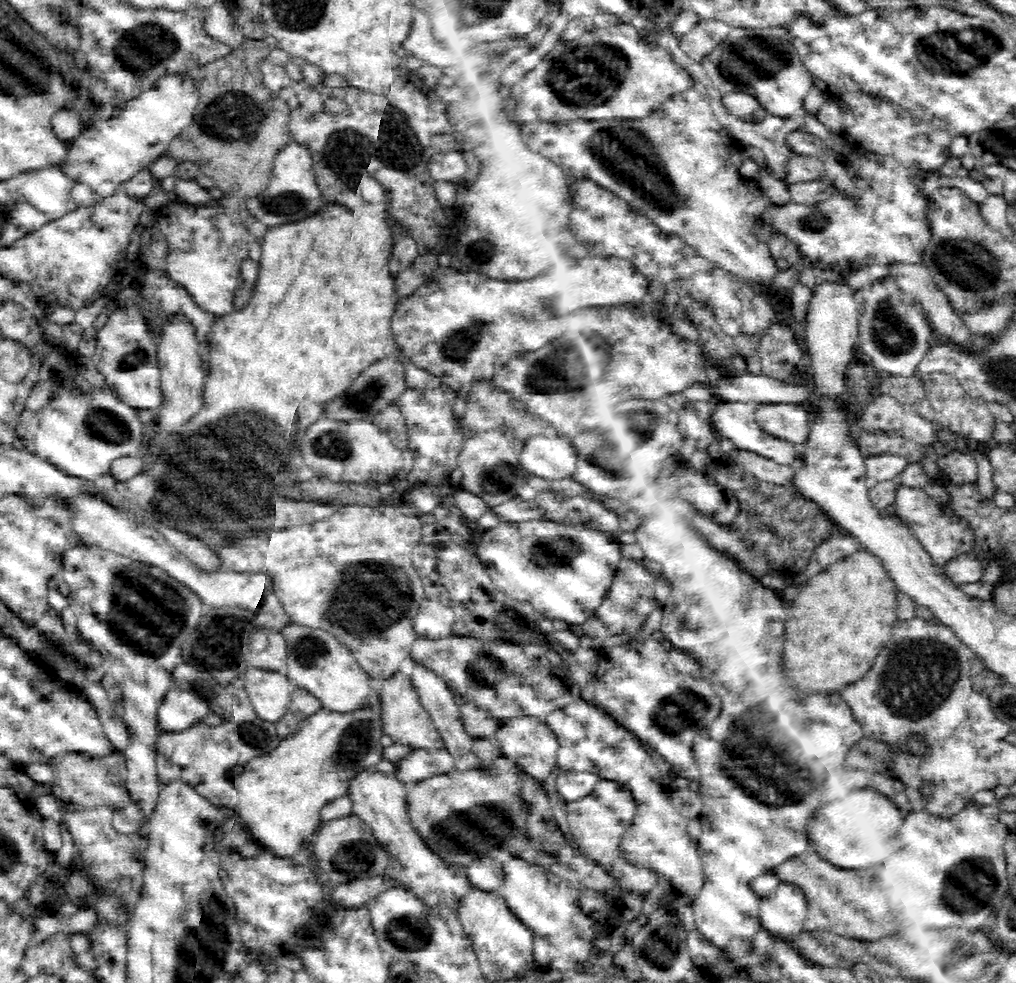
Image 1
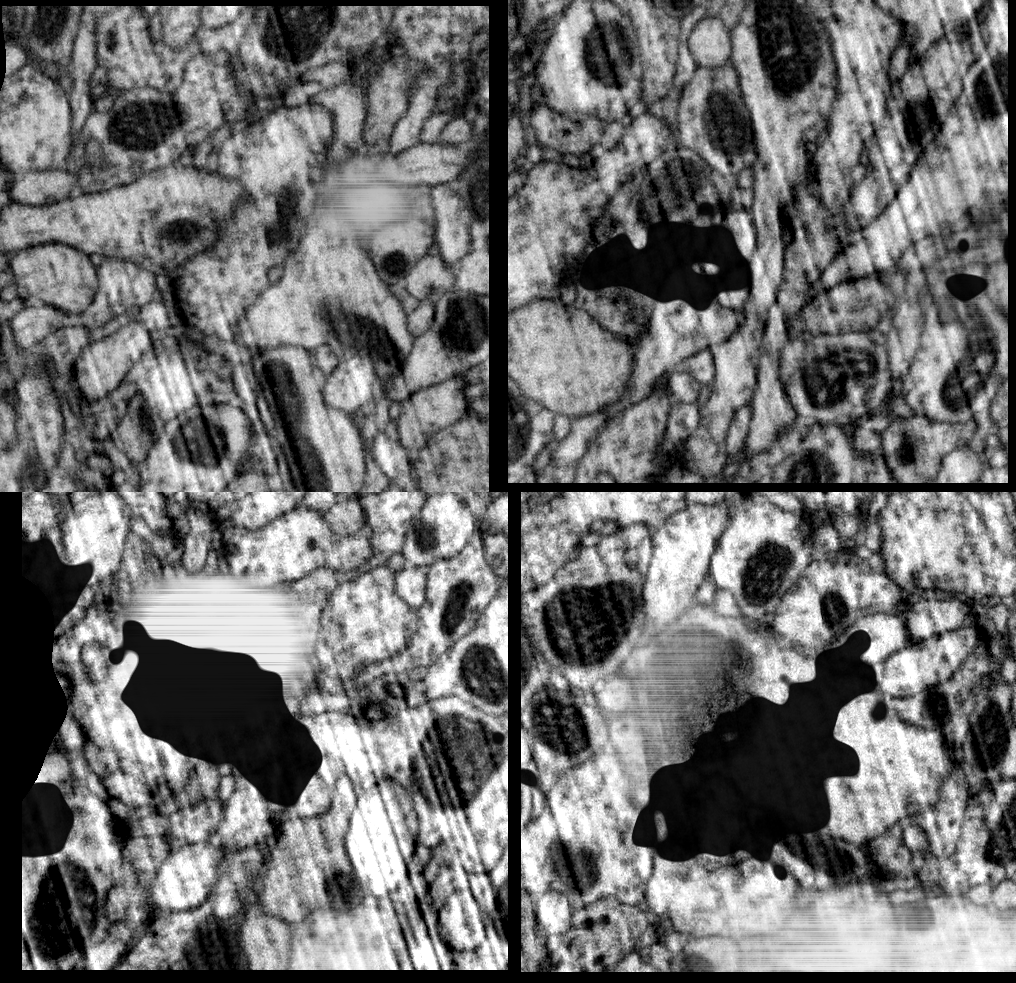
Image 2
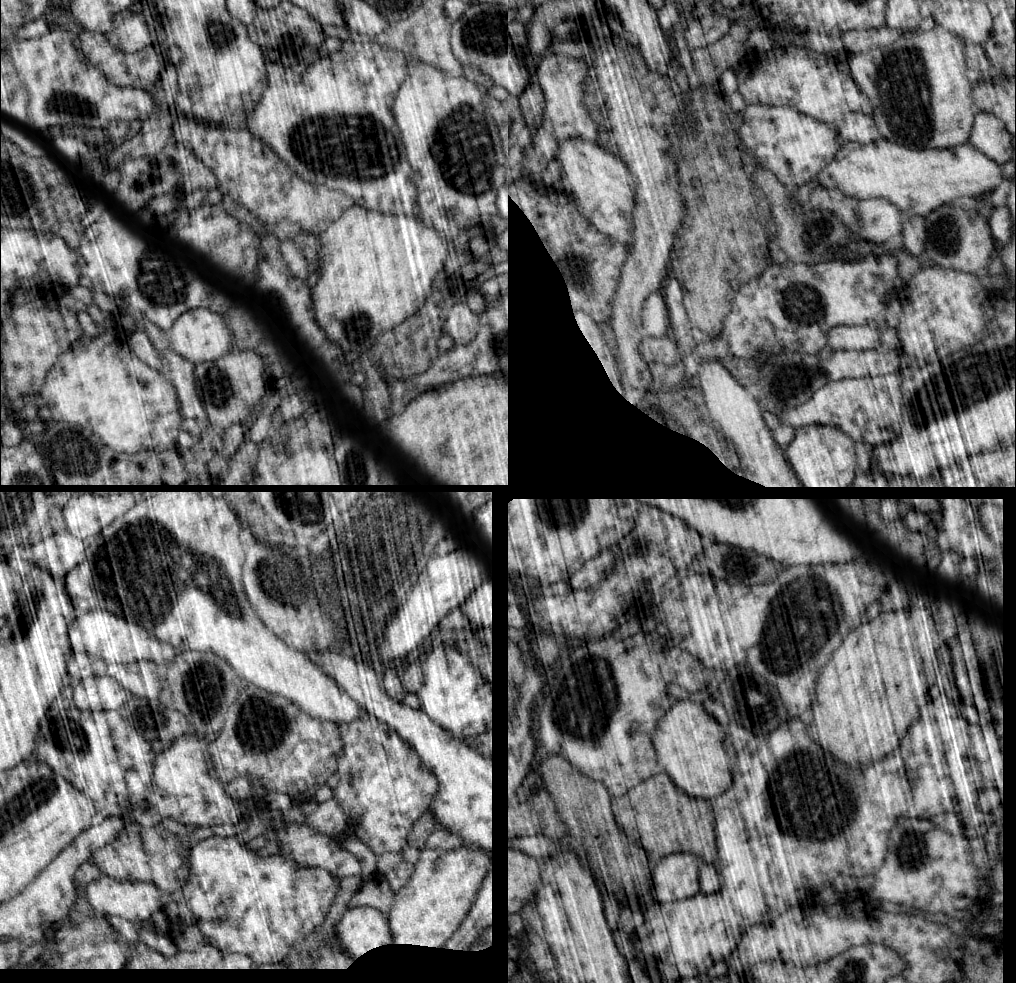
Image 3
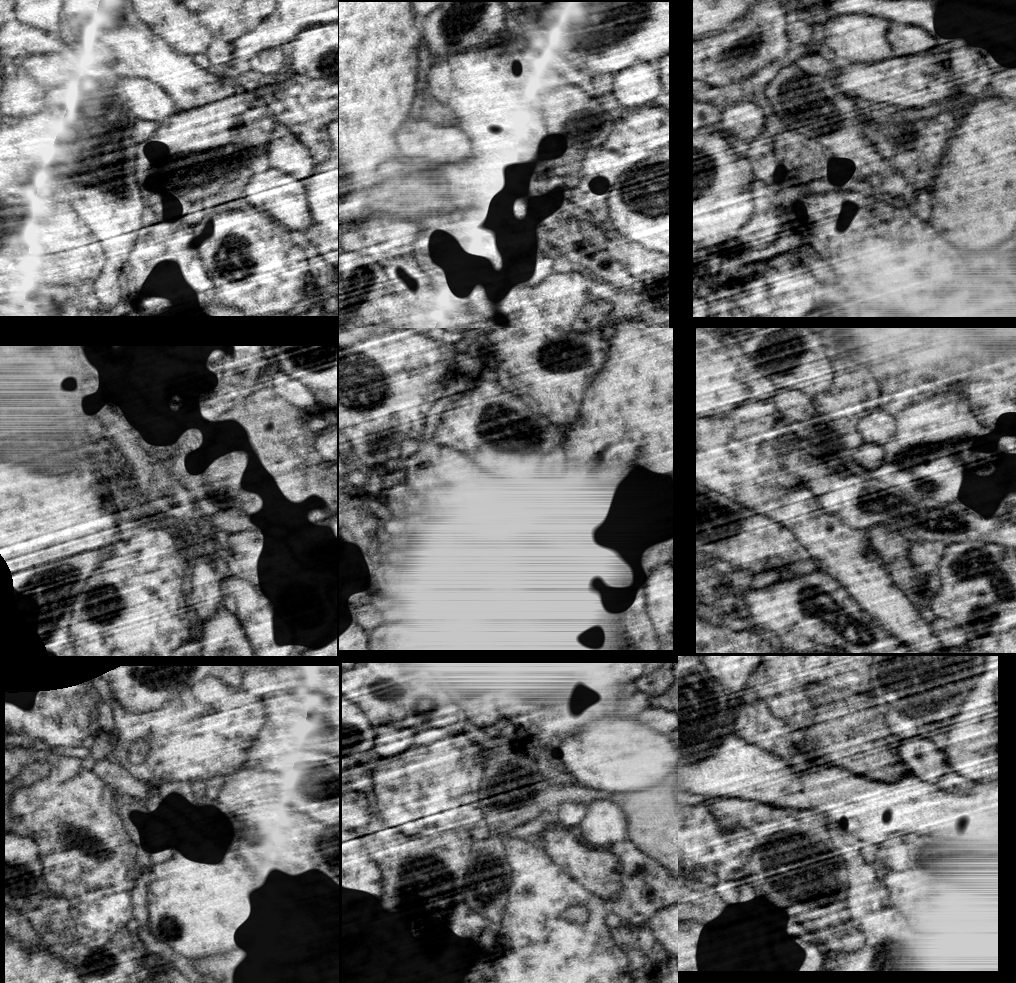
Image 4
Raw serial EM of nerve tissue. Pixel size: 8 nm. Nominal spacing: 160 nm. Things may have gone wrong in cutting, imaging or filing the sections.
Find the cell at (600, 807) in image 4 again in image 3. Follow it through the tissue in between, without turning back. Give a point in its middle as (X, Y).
(674, 875)

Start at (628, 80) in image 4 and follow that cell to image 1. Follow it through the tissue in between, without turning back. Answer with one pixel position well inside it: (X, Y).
(555, 458)

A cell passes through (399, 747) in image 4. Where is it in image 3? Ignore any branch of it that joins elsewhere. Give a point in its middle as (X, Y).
(902, 11)

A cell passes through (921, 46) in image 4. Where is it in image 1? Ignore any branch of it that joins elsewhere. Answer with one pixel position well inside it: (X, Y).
(787, 422)

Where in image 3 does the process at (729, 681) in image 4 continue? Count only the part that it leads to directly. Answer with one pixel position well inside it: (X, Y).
(364, 930)

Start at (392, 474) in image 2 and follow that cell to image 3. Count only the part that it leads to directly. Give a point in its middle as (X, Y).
(988, 133)

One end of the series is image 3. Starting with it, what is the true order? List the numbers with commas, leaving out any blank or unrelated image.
3, 1, 2, 4

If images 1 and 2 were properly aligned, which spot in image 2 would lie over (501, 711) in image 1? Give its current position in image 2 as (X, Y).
(472, 492)

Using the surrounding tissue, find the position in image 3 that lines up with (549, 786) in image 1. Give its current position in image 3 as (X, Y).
(911, 17)

